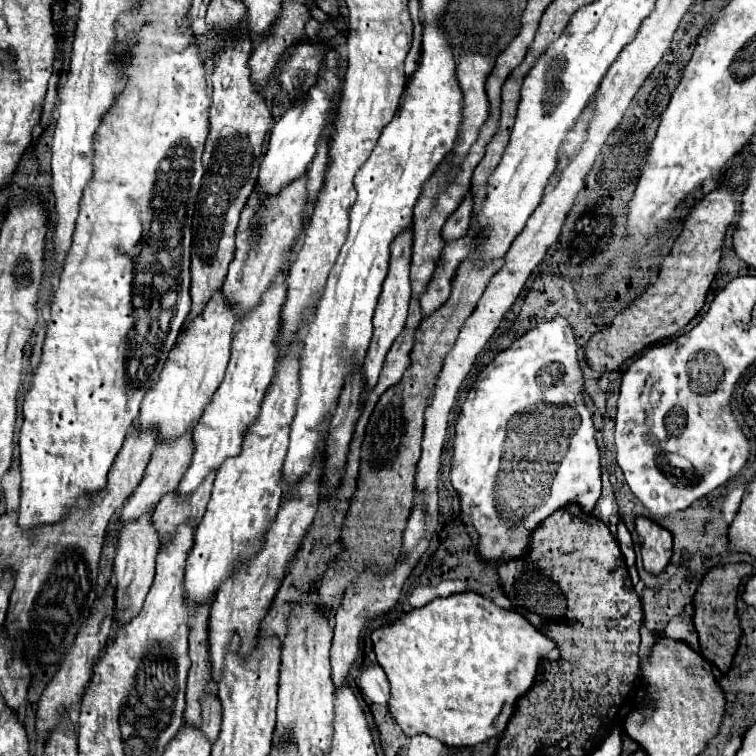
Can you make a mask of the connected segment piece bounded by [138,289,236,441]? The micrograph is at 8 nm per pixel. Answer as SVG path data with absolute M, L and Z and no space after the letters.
M220 289L206 301L202 315L190 319L184 335L178 339L178 343L166 357L158 383L150 387L142 401L138 417L140 431L158 429L158 441L176 439L184 435L188 427L194 427L198 423L206 403L210 403L214 391L224 379L224 371L230 359L230 341L234 325L234 311L230 311L230 303L226 303L226 297Z

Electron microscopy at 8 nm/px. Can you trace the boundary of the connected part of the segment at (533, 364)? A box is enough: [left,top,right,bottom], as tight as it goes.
[450,317,600,563]

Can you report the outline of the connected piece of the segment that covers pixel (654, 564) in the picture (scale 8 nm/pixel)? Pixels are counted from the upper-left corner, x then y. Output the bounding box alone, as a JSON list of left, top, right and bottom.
[636,517,672,575]

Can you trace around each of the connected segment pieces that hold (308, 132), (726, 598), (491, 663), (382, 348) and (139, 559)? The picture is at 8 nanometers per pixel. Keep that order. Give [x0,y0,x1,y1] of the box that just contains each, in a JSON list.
[[254,53,344,197],[694,563,752,673],[372,591,558,745],[364,227,412,389],[114,515,160,623]]

